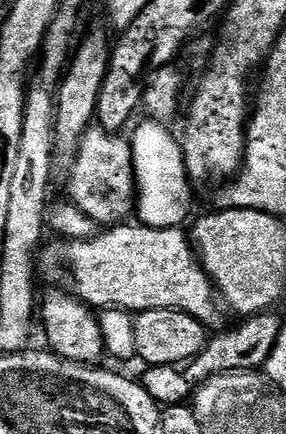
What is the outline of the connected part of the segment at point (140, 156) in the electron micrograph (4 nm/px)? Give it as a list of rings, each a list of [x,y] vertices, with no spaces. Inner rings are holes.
[[[144,121],[144,124],[137,129],[133,135],[130,135],[130,142],[132,144],[132,172],[136,175],[136,206],[134,208],[135,214],[140,215],[139,222],[145,227],[180,227],[181,225],[187,224],[189,222],[188,214],[192,211],[192,190],[194,190],[193,184],[188,178],[188,170],[184,167],[184,149],[183,146],[178,142],[174,136],[168,132],[169,128],[162,123],[154,123],[151,121]]]

